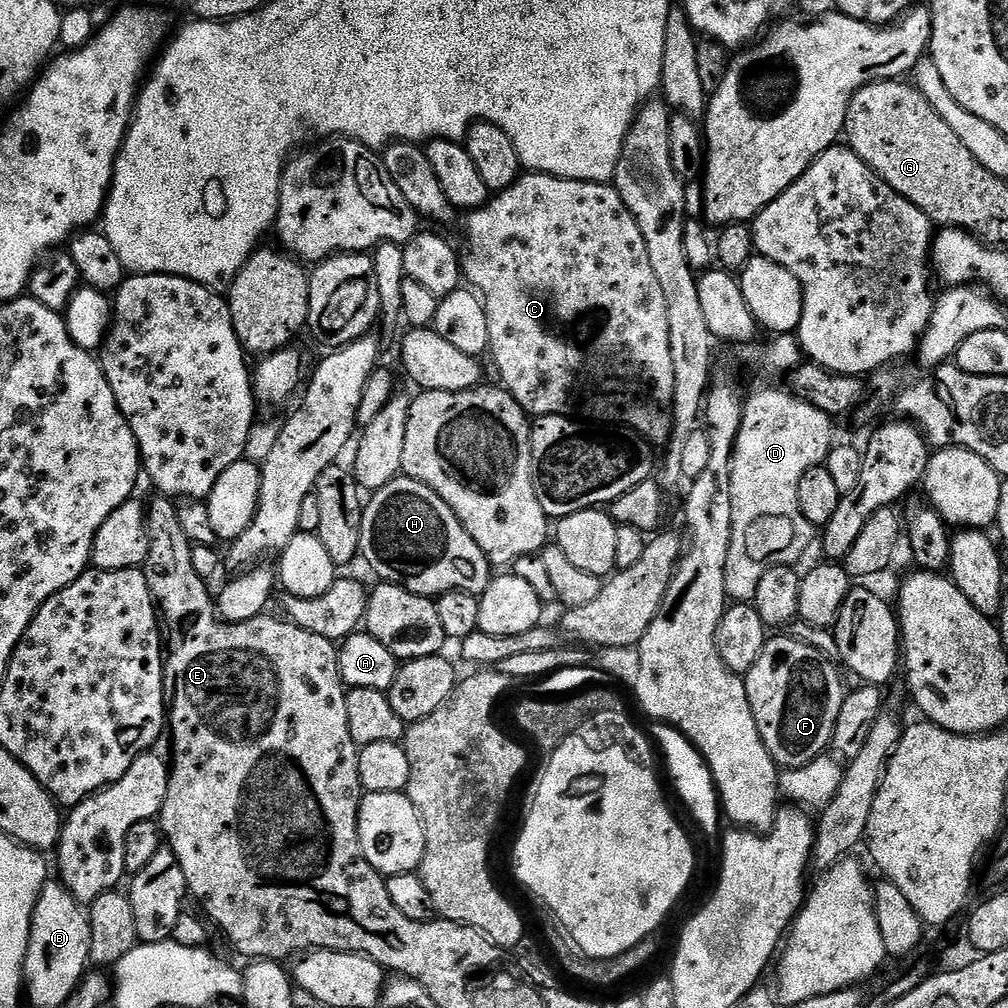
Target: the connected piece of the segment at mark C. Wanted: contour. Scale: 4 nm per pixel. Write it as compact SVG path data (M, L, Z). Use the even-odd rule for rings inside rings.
M528 172L521 175L520 179L514 181L505 192L495 193L488 203L469 211L467 216L468 225L464 228L464 252L462 248L462 272L466 277L467 283L475 289L480 299L484 302L486 326L488 327L488 352L490 357L492 356L493 362L496 363L497 370L500 371L499 383L507 388L508 393L519 402L524 411L533 417L567 416L572 418L591 418L596 422L615 422L620 426L631 426L649 441L667 441L672 431L670 409L672 395L674 394L674 361L670 358L670 318L666 318L666 297L662 294L662 286L658 284L658 278L654 276L654 266L650 266L650 254L646 254L646 242L642 238L642 230L638 230L638 222L634 222L630 210L626 210L626 202L622 202L622 198L616 192L615 187L611 183L595 184L589 180L563 180L557 176L548 176L545 172Z

